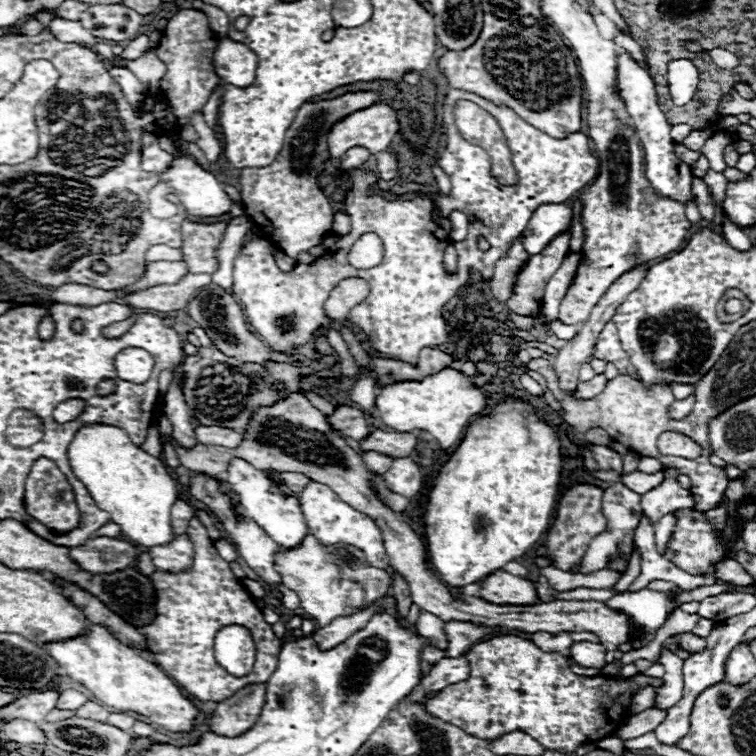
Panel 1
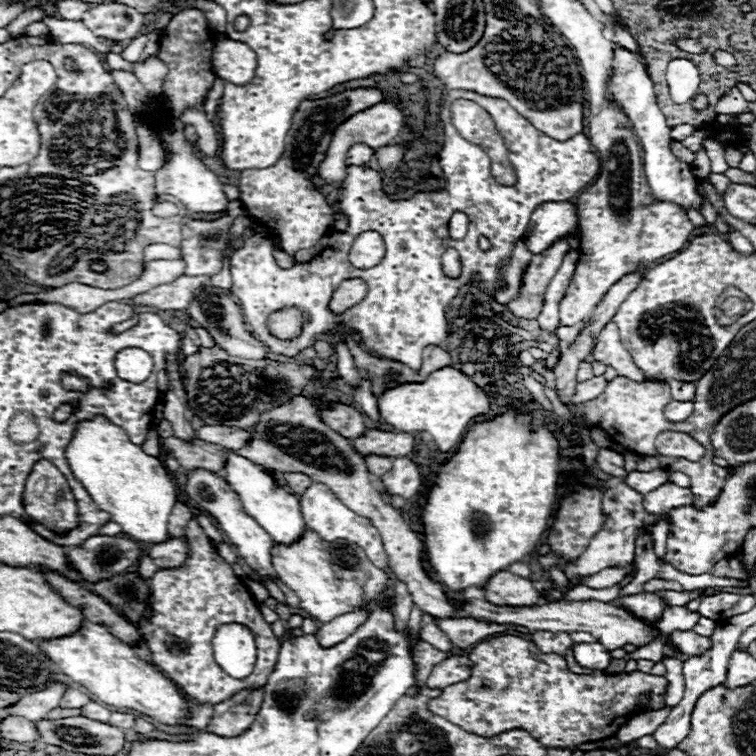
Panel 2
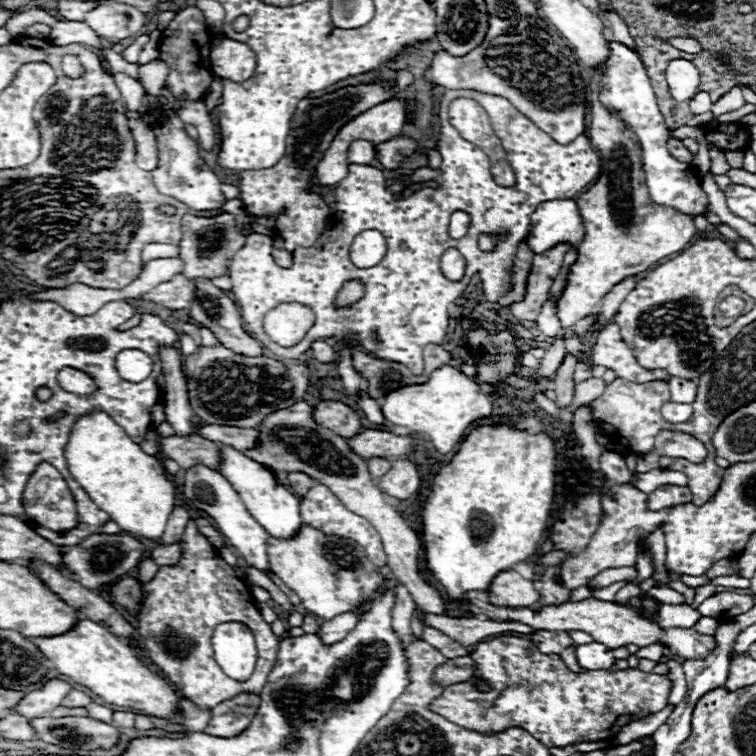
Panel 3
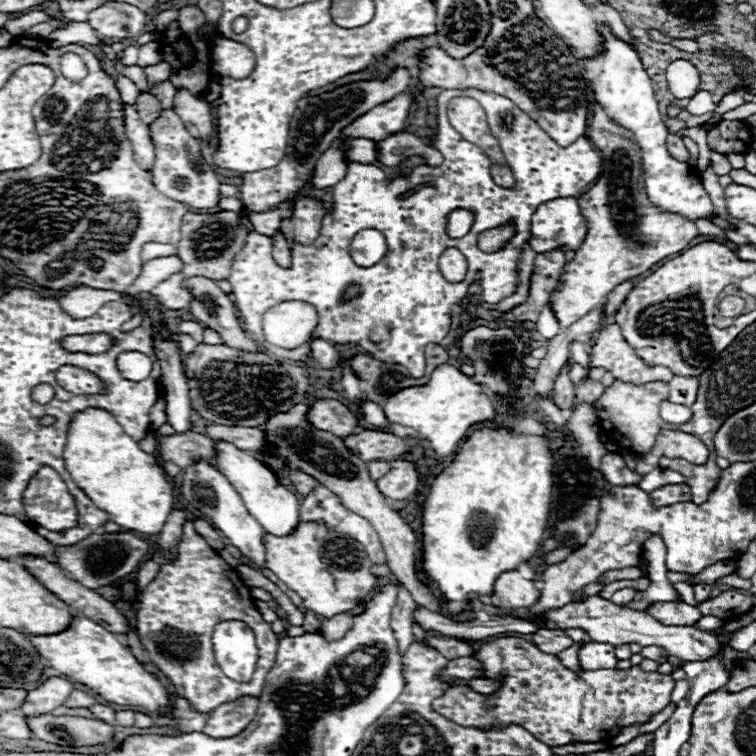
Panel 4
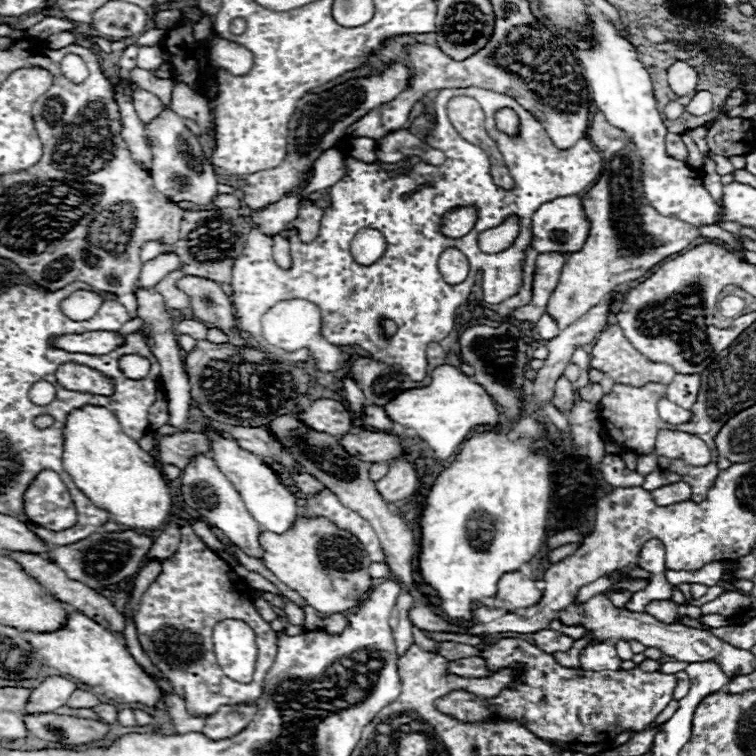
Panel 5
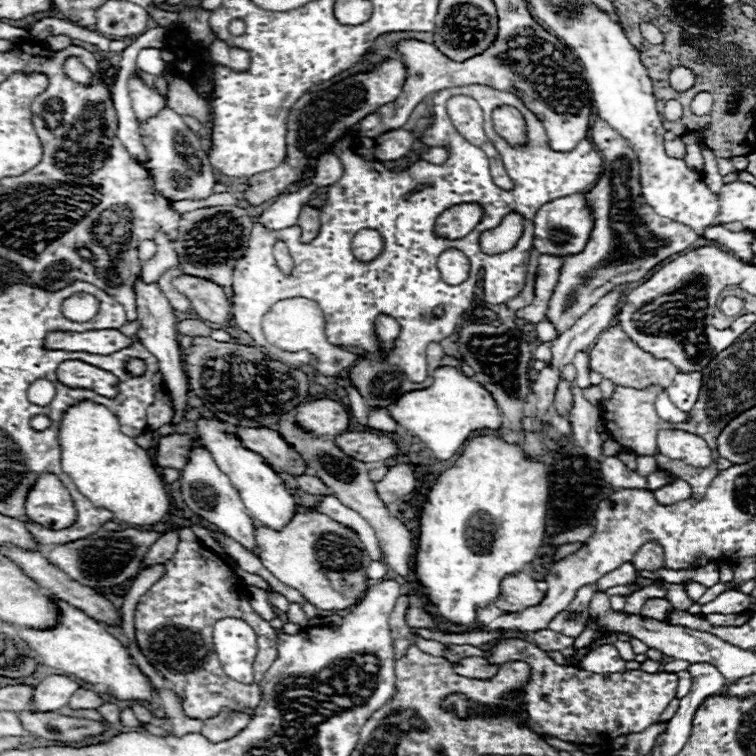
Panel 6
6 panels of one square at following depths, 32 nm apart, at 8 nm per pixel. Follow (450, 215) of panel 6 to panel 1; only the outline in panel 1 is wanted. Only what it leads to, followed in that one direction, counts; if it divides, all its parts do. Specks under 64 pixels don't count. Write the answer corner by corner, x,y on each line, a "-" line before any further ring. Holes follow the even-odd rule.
454,210
450,214
450,240
464,240
468,233
468,217
464,212

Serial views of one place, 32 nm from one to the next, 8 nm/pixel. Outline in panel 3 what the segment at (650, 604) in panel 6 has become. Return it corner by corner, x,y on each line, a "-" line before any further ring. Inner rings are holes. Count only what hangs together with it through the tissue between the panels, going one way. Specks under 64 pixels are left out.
658,604
654,618
662,628
692,628
702,618
702,614
688,604

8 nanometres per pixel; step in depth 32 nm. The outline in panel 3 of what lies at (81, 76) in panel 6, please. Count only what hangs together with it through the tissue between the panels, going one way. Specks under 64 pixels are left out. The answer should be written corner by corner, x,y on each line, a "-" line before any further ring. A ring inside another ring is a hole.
65,55
62,59
62,69
64,73
71,78
79,78
83,76
84,69
77,59
73,55

